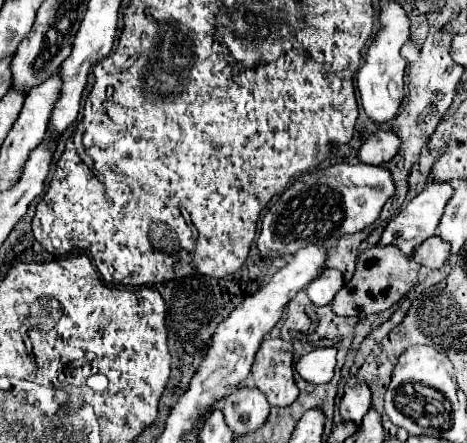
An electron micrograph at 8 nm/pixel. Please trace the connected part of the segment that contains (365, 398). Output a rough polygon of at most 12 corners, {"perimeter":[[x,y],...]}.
{"perimeter":[[366,381],[344,387],[340,415],[360,425],[372,403]]}

